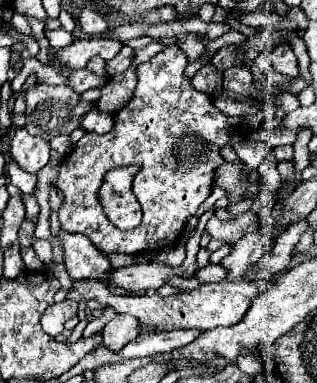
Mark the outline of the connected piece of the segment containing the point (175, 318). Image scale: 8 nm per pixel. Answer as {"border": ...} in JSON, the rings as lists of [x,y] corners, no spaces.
{"border":[[[246,278],[238,280],[222,280],[216,284],[204,284],[196,290],[184,290],[178,294],[172,294],[168,298],[162,298],[158,294],[154,296],[118,296],[110,294],[108,286],[100,280],[74,280],[74,286],[68,290],[66,298],[70,300],[96,300],[102,306],[112,306],[118,314],[132,314],[140,320],[142,326],[148,326],[150,330],[176,330],[176,328],[200,328],[210,330],[218,326],[234,326],[238,320],[242,320],[244,312],[248,312],[250,304],[260,296],[260,290],[254,282],[248,282]]]}

